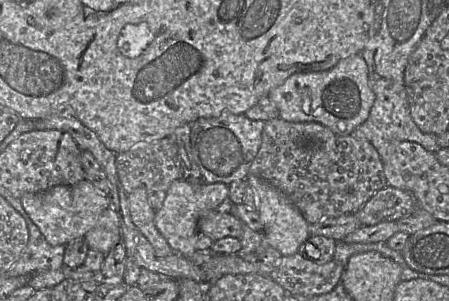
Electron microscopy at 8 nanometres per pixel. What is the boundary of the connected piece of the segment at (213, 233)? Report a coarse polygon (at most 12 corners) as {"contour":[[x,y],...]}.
{"contour":[[226,207],[202,212],[198,231],[240,240],[243,222]]}

